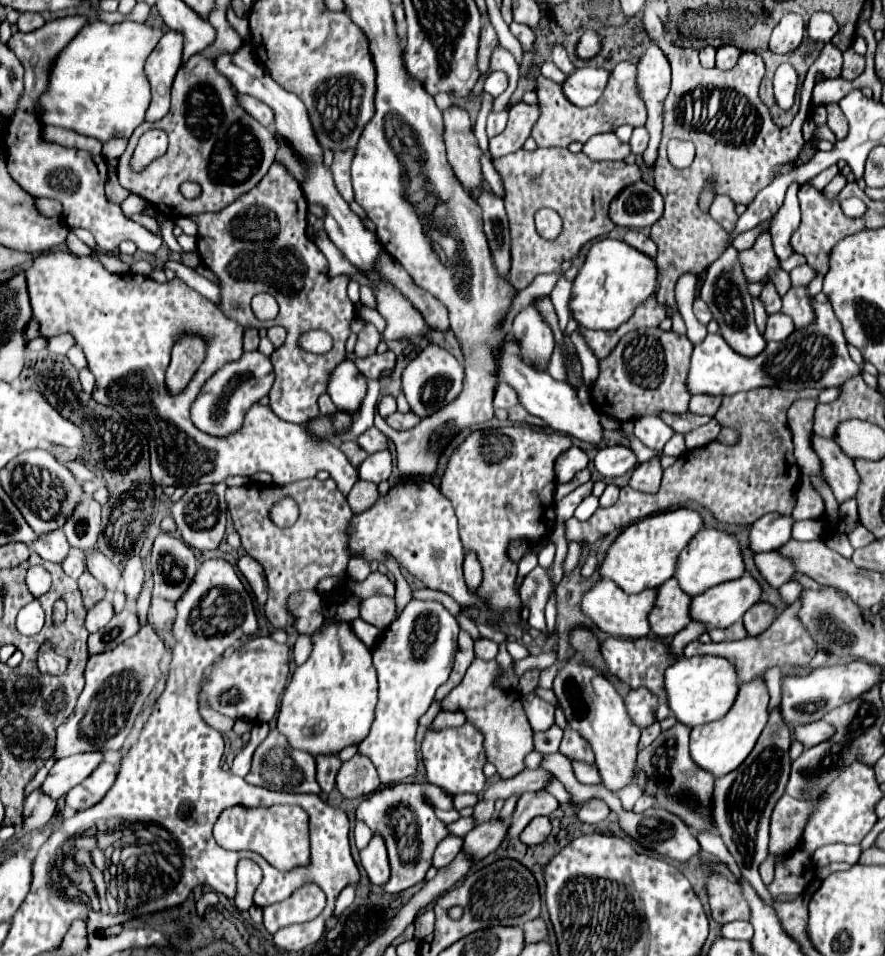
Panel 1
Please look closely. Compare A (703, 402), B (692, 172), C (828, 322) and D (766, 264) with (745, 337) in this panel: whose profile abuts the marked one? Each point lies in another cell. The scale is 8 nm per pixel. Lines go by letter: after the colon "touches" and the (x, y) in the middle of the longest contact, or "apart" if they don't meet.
A: apart
B: touches (714, 260)
C: touches (738, 352)
D: touches (742, 268)

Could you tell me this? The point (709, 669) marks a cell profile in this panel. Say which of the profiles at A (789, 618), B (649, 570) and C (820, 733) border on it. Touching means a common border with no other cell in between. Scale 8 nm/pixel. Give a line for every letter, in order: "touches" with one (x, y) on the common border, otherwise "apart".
A: touches (718, 655)
B: apart
C: apart

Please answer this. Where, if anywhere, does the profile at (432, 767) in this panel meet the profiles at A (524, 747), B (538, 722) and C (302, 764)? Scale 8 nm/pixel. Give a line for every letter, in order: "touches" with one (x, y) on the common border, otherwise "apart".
A: touches (482, 738)
B: apart
C: apart

